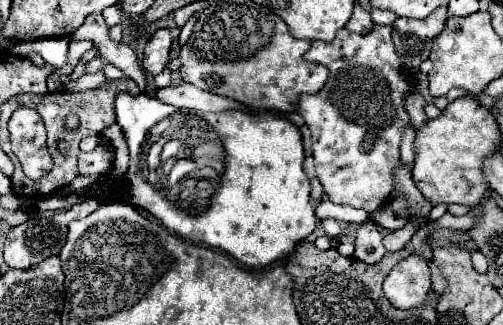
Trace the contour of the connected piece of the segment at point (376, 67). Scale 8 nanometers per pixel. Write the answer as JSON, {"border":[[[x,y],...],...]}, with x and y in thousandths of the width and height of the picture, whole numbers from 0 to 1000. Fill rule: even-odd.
{"border":[[[746,80],[730,111],[678,86],[662,129],[618,129],[618,148],[606,160],[610,191],[642,197],[658,222],[650,258],[630,289],[598,295],[590,345],[602,357],[618,400],[626,523],[646,578],[646,597],[662,628],[694,628],[702,640],[746,652],[781,585],[781,523],[793,511],[793,443],[805,388],[817,382],[817,363],[805,338],[805,289],[813,289],[825,265],[813,222],[801,209],[797,178],[793,197],[789,178],[793,172],[781,148],[773,80]]]}

